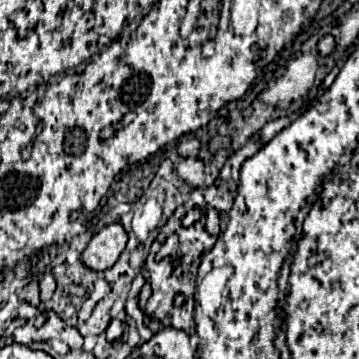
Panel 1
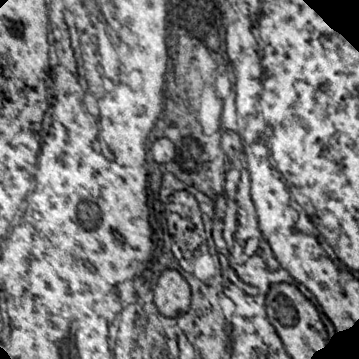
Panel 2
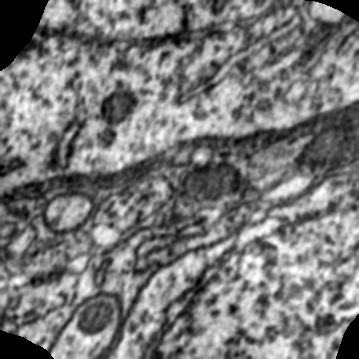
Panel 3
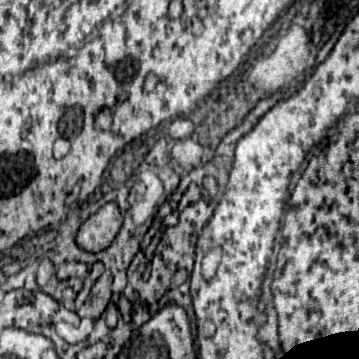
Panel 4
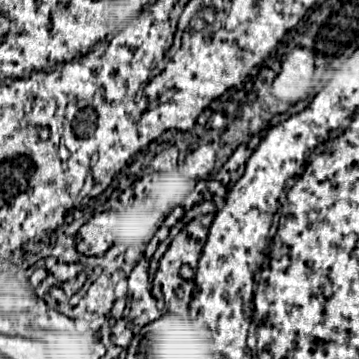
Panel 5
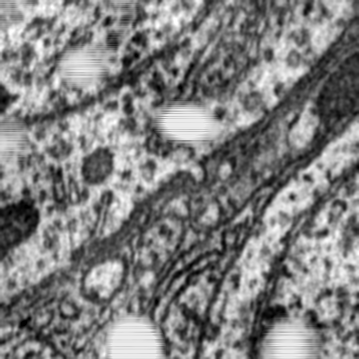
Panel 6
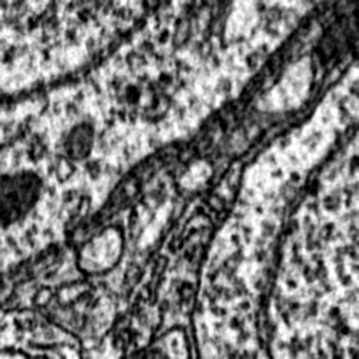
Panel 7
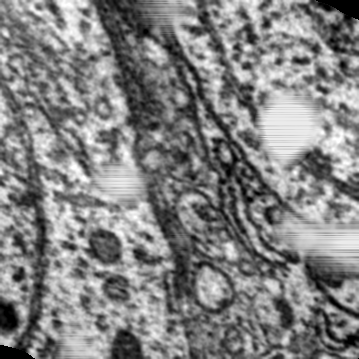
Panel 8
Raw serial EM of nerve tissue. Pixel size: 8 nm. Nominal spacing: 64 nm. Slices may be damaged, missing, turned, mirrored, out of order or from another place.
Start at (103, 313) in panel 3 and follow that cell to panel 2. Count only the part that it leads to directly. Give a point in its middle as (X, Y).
(304, 335)

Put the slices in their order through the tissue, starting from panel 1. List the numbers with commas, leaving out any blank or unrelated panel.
1, 4, 7, 5, 6, 8, 2, 3

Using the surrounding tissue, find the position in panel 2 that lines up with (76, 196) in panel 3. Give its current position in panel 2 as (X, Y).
(161, 283)

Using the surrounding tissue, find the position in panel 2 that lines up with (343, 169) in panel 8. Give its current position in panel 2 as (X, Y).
(337, 227)

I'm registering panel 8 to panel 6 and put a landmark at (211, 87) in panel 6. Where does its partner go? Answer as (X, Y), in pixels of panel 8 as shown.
(75, 113)

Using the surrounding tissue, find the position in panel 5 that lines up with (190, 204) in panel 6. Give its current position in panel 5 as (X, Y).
(180, 158)

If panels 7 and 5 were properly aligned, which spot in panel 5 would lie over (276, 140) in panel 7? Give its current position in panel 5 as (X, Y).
(278, 127)

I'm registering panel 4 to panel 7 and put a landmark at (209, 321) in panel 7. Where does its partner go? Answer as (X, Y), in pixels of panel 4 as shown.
(207, 298)

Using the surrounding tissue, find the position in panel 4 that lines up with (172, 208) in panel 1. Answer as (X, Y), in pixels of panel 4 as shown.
(167, 185)

